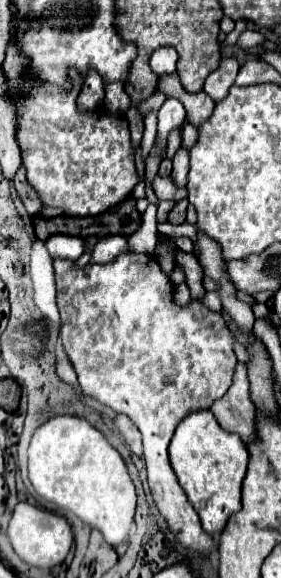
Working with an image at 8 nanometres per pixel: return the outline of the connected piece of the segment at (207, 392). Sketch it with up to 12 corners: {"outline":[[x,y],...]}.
{"outline":[[150,255],[56,259],[82,393],[128,415],[182,547],[210,557],[166,451],[232,385],[224,317]]}

